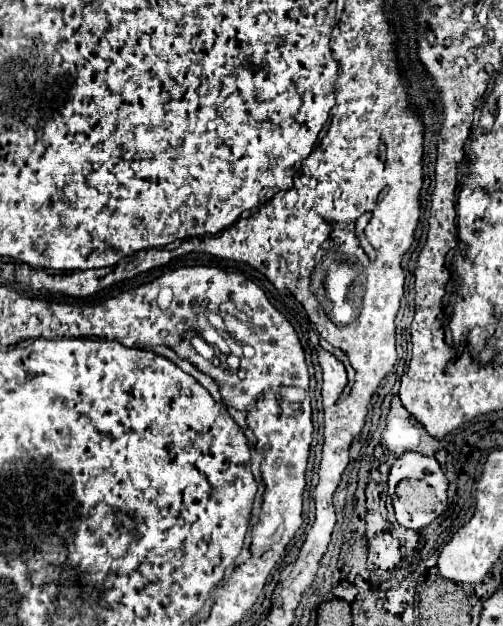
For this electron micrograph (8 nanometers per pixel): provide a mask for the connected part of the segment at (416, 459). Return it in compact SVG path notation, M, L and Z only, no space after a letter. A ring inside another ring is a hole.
M413 451L401 454L395 464L389 470L389 494L395 498L395 488L401 480L413 478L413 480L423 480L429 484L433 490L437 488L447 488L447 478L439 466L439 462L433 456L423 456Z

